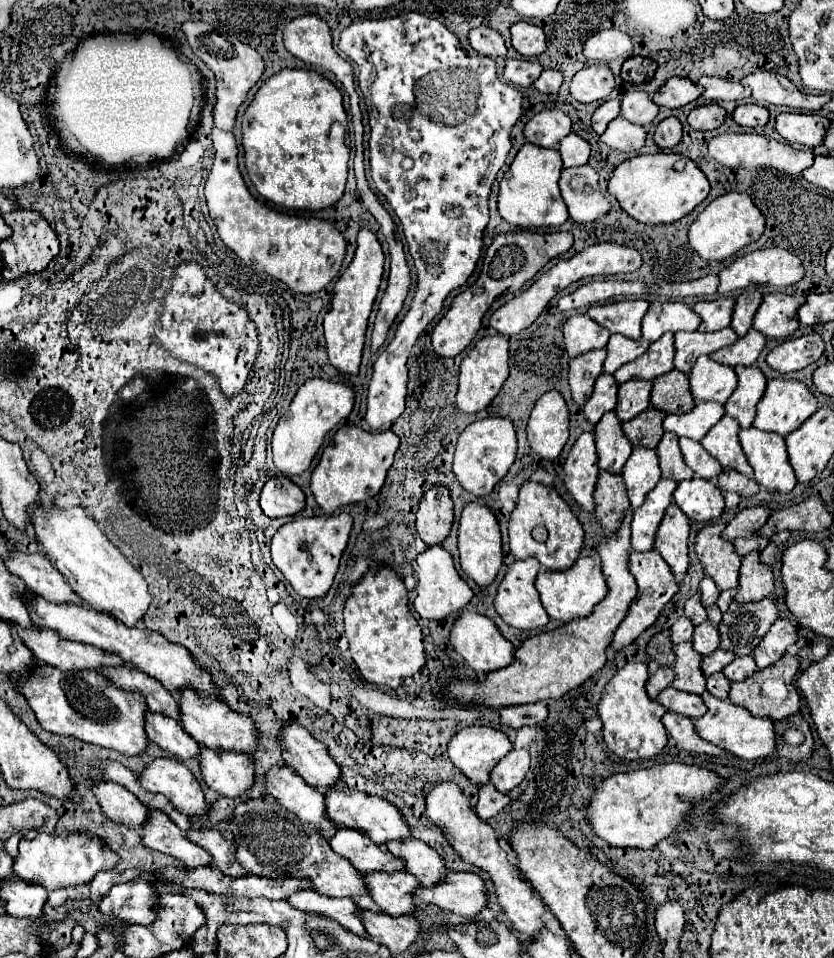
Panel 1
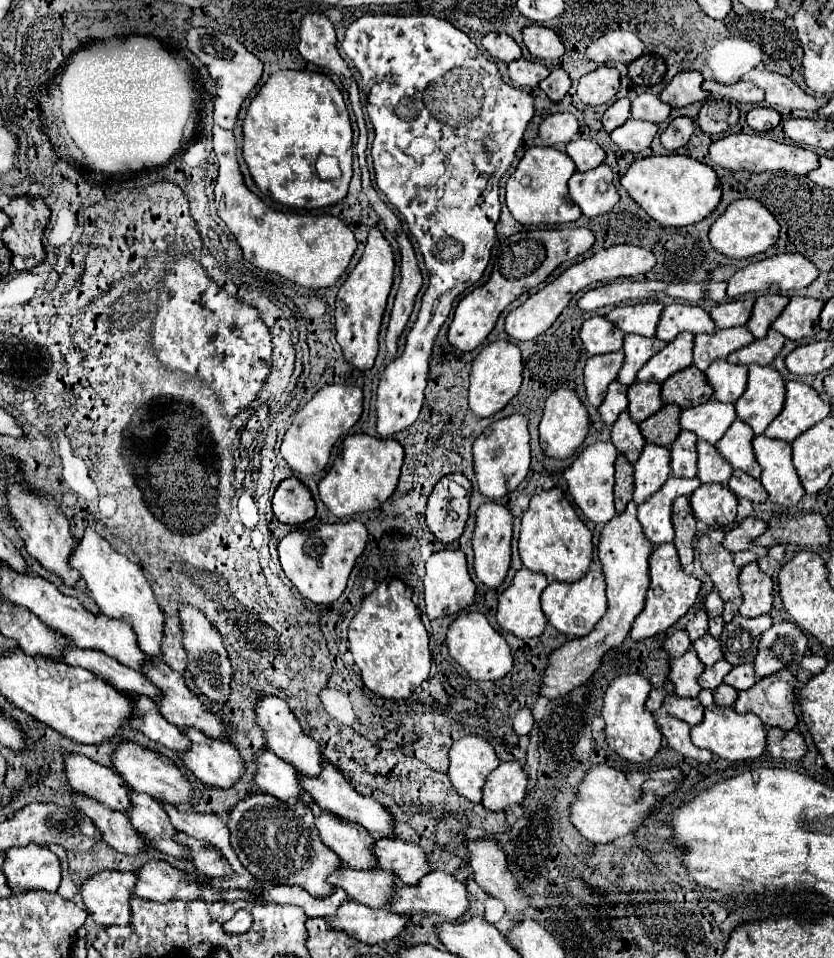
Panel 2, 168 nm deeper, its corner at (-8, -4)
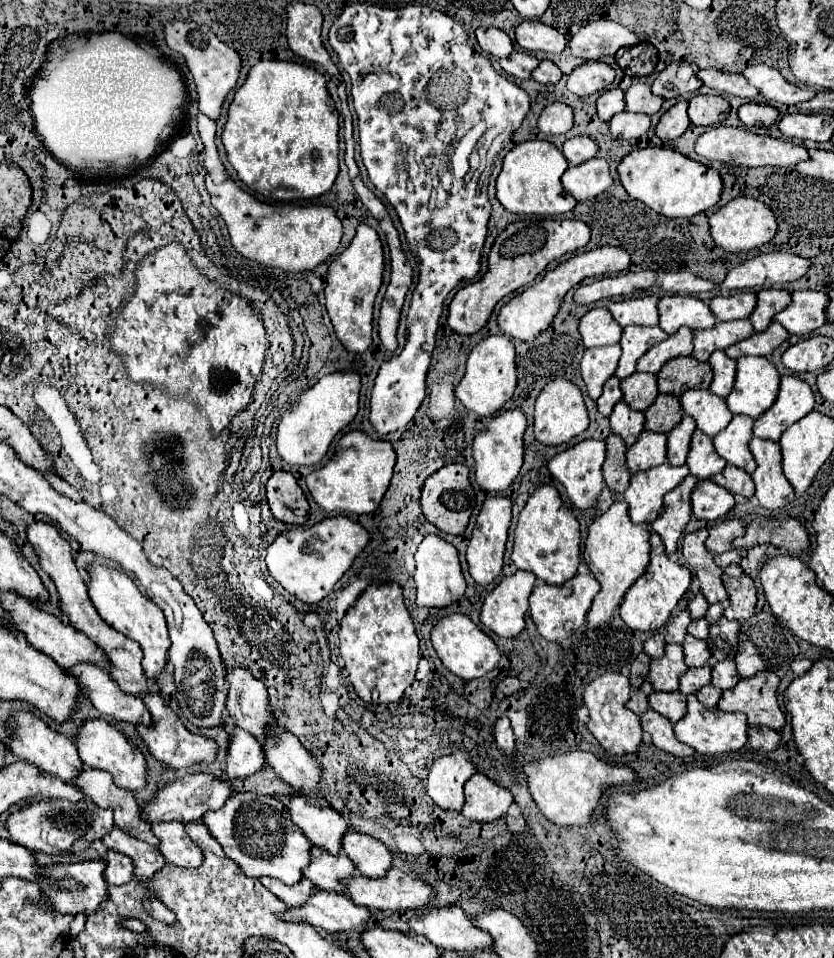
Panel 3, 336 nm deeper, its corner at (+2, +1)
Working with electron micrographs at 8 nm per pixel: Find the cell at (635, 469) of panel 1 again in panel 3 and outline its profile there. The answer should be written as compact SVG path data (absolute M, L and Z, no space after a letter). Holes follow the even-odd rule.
M644 431L638 441L628 449L626 463L632 473L642 469L652 469L656 465L666 463L666 435Z

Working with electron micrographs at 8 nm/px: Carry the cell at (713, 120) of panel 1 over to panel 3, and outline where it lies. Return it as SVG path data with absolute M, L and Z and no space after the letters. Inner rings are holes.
M696 95L690 99L688 115L698 127L712 127L722 123L730 113L730 103L718 95Z

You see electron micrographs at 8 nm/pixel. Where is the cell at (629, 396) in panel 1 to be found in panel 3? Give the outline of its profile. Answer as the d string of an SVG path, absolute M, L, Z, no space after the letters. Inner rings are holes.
M632 373L622 381L622 393L624 401L636 409L636 411L646 411L658 397L658 387L656 387L656 375L652 373Z

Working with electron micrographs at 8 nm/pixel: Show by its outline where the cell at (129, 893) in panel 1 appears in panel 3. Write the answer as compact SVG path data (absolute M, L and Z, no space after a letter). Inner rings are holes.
M80 861L70 865L40 865L38 877L34 883L42 889L44 905L54 909L56 913L94 913L98 905L106 899L106 881L104 881L106 865L102 861Z

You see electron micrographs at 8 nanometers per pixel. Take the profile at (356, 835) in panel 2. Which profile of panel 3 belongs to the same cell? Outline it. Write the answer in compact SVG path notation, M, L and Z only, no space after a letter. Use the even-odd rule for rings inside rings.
M294 795L286 803L286 811L312 845L334 855L340 851L340 841L348 831L348 825L342 815L328 805L326 799L316 797L304 803L304 795Z

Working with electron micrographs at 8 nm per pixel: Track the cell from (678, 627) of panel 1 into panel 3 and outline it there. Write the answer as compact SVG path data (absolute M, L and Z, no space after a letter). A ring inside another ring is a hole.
M656 633L656 635L652 635L650 639L646 639L646 643L644 643L644 653L650 655L652 659L660 659L660 657L664 655L664 645L666 645L664 635L662 635L662 633Z

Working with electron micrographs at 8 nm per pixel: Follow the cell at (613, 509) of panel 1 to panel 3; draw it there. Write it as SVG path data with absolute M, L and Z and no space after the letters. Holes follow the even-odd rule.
M608 435L606 439L606 461L604 461L604 481L606 485L622 495L628 487L628 481L632 477L628 465L626 465L626 443L618 435Z

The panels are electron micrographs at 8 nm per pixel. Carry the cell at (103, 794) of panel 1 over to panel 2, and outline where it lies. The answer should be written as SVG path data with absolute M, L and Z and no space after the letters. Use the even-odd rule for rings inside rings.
M68 754L66 776L74 792L88 794L88 798L96 798L108 804L108 808L128 814L128 806L132 806L130 788L112 768L104 768L80 754Z

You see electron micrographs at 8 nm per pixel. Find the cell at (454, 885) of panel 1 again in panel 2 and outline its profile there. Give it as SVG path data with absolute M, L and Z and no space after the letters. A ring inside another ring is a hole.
M446 872L426 874L418 886L400 886L396 888L396 896L392 908L400 914L410 910L436 912L446 920L458 920L470 908L466 884Z

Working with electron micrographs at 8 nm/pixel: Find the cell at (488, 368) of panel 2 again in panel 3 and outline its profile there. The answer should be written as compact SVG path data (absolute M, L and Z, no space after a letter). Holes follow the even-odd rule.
M490 335L482 339L468 355L466 375L456 387L456 397L462 405L478 415L494 415L512 397L516 389L516 363L514 363L514 343L506 335Z

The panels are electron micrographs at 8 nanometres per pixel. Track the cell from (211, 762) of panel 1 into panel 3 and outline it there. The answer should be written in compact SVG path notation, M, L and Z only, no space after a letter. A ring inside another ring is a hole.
M150 691L146 693L146 697L142 697L142 701L146 703L146 707L150 709L152 715L152 725L144 727L144 725L136 725L138 735L142 737L142 741L146 743L148 751L152 753L154 759L162 761L164 765L172 767L172 769L186 769L192 767L196 763L212 763L216 759L216 743L212 739L206 739L202 735L190 733L182 721L178 719L178 715L174 715L170 711L170 707L166 703L162 703L164 699L158 695L158 691Z

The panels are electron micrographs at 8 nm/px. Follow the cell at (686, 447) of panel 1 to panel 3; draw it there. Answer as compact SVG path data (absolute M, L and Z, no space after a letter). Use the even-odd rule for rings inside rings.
M696 429L692 435L692 447L686 465L690 467L690 473L696 475L698 479L710 479L726 467L726 461L716 453L712 437Z

